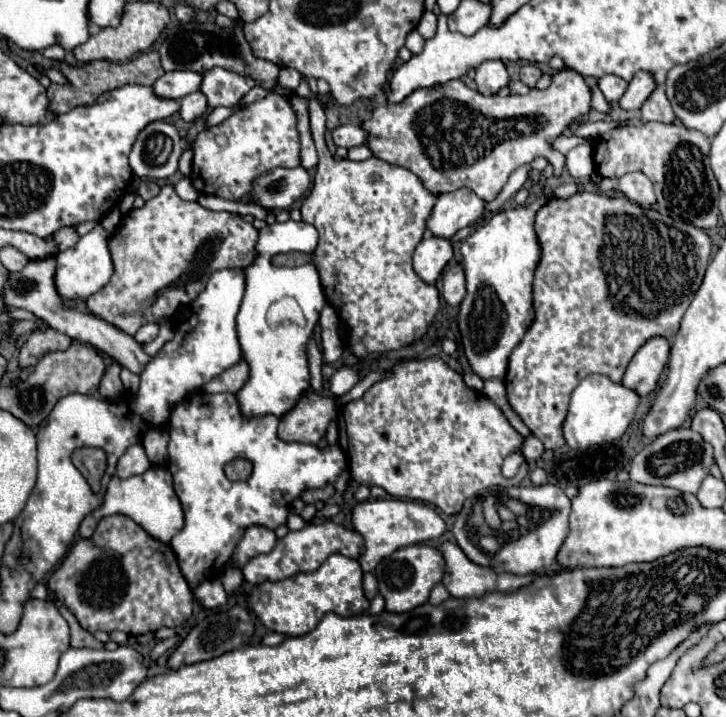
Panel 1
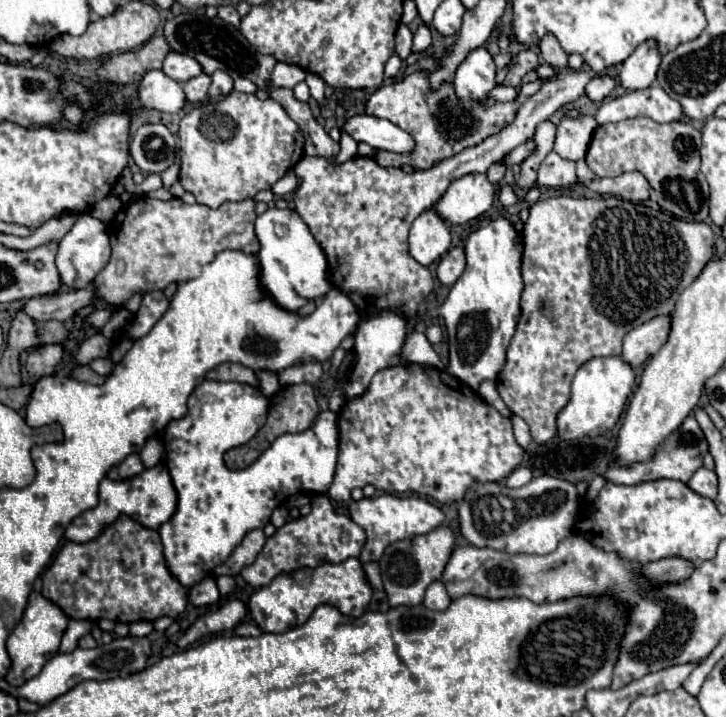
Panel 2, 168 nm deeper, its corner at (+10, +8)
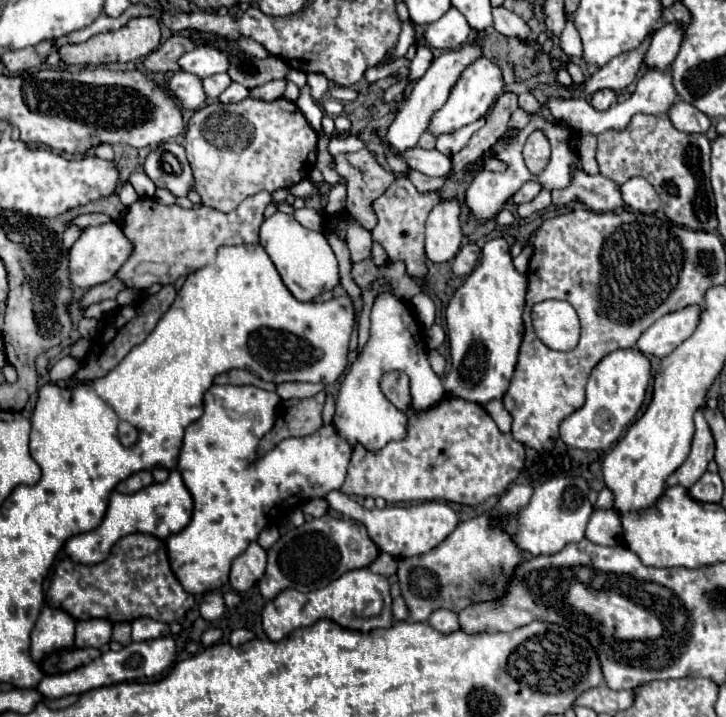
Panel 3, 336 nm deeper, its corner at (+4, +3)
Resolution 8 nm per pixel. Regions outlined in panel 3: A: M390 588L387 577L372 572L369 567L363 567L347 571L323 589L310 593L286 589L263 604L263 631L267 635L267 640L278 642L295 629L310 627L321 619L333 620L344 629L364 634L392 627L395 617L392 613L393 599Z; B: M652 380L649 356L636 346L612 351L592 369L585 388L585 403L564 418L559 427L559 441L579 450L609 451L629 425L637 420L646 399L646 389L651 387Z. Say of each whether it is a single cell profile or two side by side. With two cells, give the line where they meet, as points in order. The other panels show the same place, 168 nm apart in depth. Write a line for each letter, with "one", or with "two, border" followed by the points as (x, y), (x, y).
A: one
B: one

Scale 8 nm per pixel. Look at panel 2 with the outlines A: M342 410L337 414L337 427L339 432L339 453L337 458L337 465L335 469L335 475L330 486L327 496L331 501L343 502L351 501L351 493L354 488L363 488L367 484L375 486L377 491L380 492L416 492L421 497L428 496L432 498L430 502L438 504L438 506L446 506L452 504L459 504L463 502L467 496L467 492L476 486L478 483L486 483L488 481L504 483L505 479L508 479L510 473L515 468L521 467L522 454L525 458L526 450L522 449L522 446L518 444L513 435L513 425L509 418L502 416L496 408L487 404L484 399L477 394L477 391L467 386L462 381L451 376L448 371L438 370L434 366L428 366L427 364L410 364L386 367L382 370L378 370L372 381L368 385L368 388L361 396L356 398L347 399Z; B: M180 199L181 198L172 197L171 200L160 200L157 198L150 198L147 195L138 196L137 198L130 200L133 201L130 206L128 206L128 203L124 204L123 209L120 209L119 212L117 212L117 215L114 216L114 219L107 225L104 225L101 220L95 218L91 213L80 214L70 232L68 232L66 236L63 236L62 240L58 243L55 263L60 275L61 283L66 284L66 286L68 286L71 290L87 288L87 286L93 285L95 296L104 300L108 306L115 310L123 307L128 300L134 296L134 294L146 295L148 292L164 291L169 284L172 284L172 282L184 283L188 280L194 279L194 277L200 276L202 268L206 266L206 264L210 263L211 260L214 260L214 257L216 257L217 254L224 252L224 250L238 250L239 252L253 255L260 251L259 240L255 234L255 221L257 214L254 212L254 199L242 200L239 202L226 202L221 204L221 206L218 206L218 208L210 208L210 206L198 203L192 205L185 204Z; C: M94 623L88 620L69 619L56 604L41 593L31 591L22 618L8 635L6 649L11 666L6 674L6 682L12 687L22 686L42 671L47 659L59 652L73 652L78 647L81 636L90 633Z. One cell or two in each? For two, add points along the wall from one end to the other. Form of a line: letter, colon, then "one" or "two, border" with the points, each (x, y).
A: one
B: two, border (107, 225), (106, 232), (110, 247), (110, 257), (93, 278), (92, 284)
C: two, border (69, 619), (61, 635), (59, 651)

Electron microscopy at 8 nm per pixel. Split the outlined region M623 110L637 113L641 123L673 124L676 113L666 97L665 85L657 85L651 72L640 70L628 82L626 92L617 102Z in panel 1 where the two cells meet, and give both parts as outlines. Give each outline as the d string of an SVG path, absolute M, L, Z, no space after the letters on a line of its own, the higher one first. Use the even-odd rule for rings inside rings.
M640 70L628 82L626 92L624 92L620 101L617 102L617 105L625 111L638 113L640 107L648 100L656 86L655 76L652 76L651 72Z
M664 84L656 86L637 114L642 124L647 122L673 124L677 122L676 113L666 97Z

